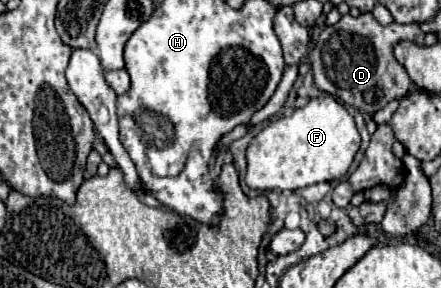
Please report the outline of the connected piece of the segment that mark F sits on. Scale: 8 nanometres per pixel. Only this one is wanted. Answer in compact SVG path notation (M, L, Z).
M332 96L314 98L304 108L294 110L290 116L282 116L270 122L262 132L254 136L246 152L246 160L248 160L246 186L252 190L274 190L274 188L298 190L298 188L306 188L318 182L336 182L342 176L346 176L358 148L360 148L360 134L348 110Z

